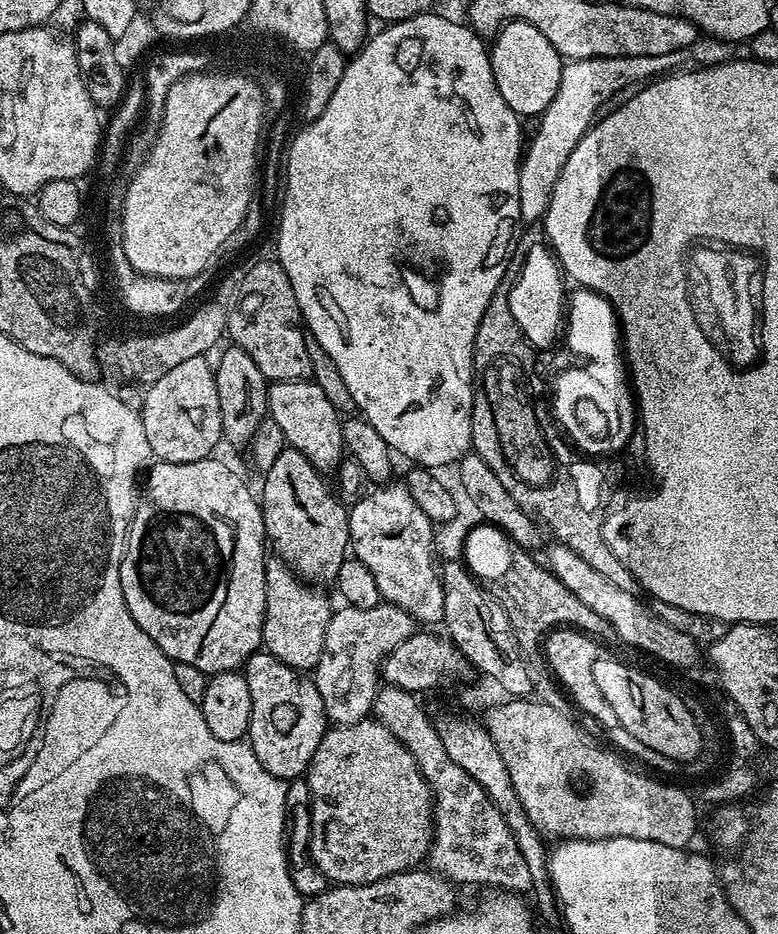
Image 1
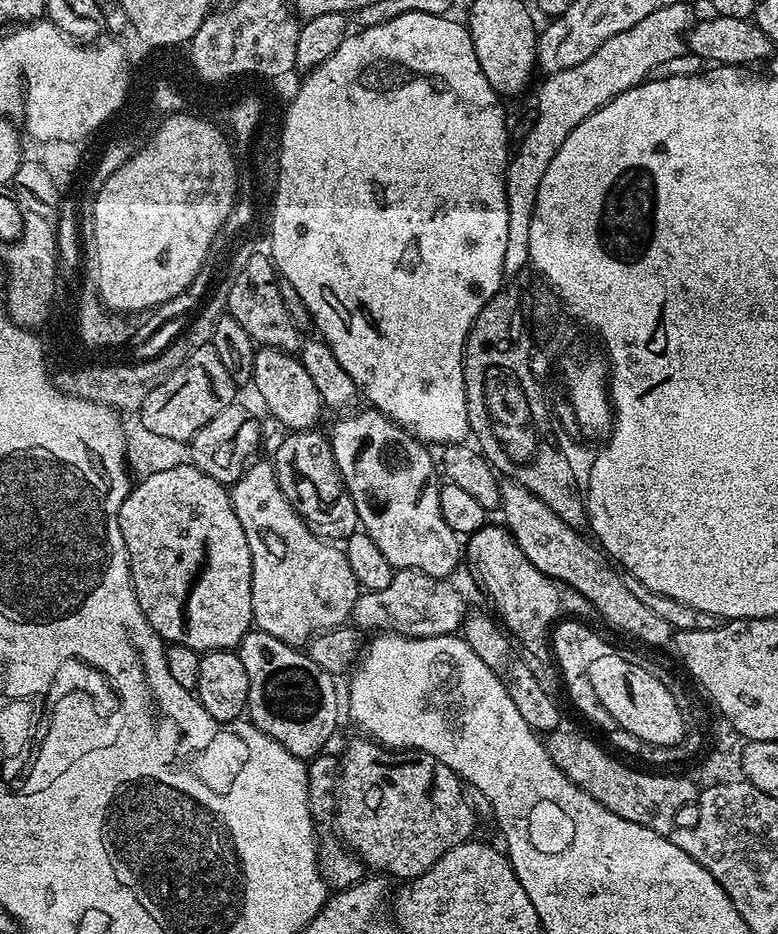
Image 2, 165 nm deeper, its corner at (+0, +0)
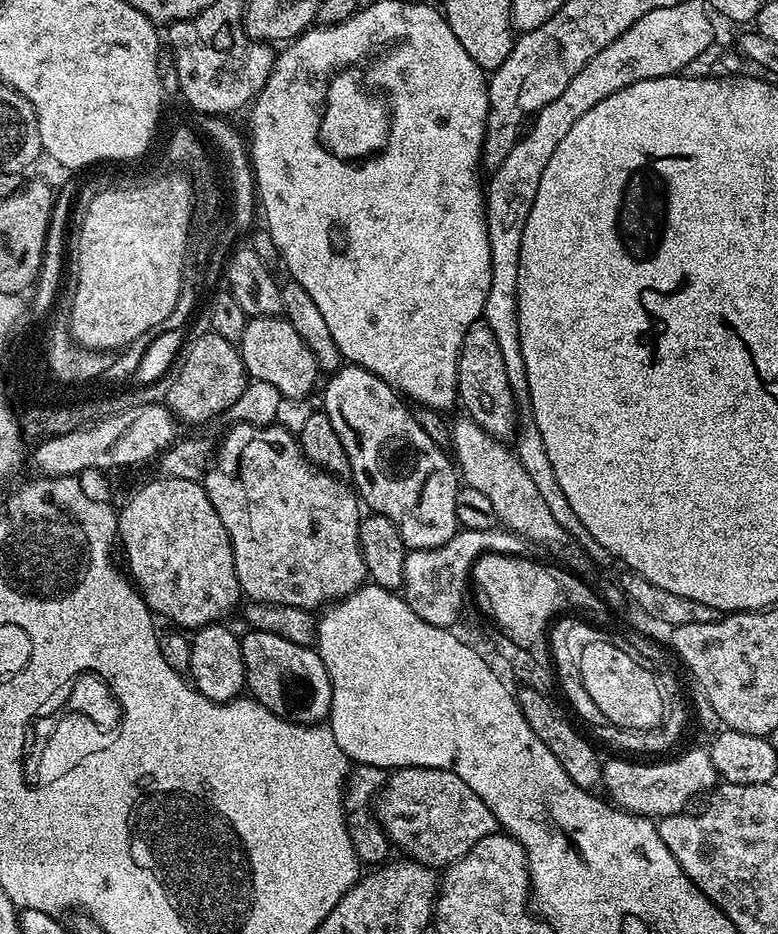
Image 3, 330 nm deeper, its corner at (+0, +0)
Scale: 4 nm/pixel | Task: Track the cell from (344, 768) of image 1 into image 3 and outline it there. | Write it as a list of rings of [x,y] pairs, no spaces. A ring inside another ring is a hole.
[[[441,768],[395,769],[375,797],[374,815],[381,830],[405,857],[437,870],[447,869],[498,828],[490,806],[458,774]]]

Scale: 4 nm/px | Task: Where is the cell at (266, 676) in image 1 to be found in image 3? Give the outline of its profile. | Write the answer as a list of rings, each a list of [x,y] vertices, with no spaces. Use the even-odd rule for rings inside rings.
[[[255,630],[245,633],[240,636],[240,649],[244,663],[244,679],[251,699],[257,700],[274,714],[293,720],[295,724],[320,724],[327,721],[328,711],[332,708],[332,683],[319,651],[306,644],[286,642],[286,638],[278,638],[278,634],[266,634]]]

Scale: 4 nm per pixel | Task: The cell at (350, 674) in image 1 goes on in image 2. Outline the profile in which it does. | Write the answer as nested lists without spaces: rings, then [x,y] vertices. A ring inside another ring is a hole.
[[[413,568],[393,571],[390,586],[377,592],[361,591],[352,607],[351,619],[355,627],[387,630],[397,636],[414,638],[434,638],[451,636],[461,631],[466,615],[464,600],[456,588],[448,585],[447,579],[428,576]]]

